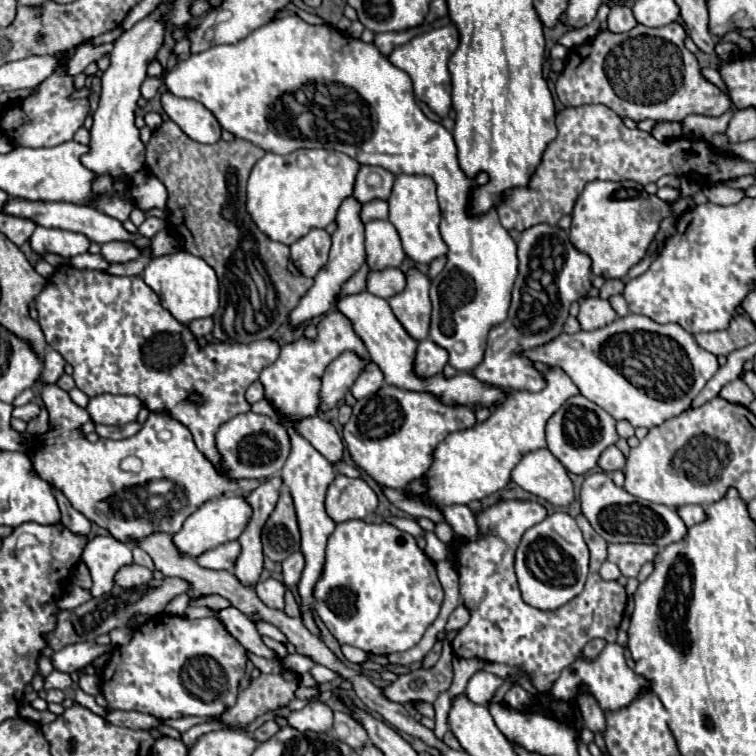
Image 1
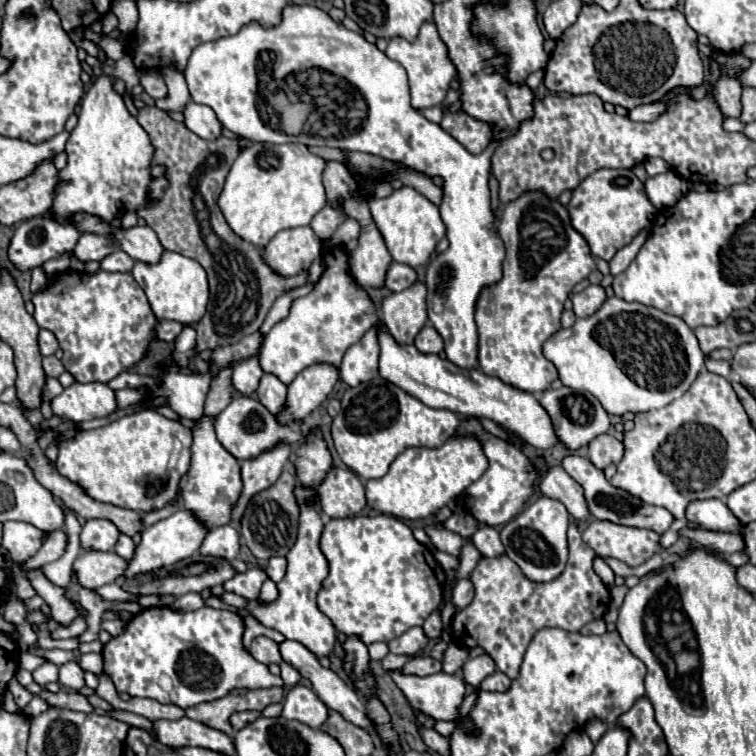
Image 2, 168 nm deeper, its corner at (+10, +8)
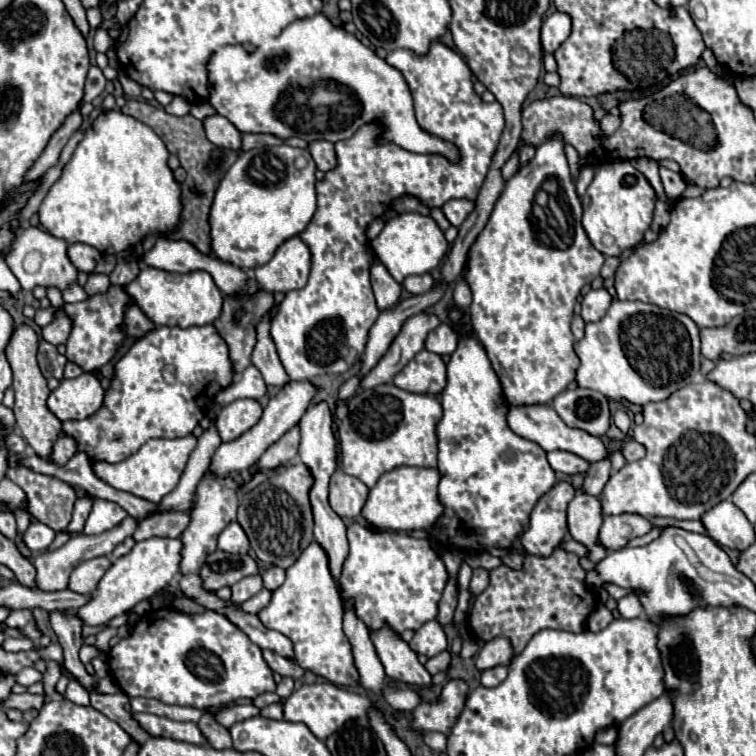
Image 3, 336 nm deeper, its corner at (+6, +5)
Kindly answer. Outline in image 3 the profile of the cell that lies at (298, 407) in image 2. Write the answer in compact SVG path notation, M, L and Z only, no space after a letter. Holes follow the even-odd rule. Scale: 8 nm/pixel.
M289 381L271 401L269 405L263 409L263 417L261 421L251 429L247 431L245 435L241 435L239 439L231 441L231 443L221 443L221 447L215 451L213 459L211 459L211 471L221 475L221 477L227 477L227 475L233 475L233 473L243 473L247 471L263 453L269 445L273 445L285 431L289 431L289 427L295 427L299 421L301 421L301 415L305 415L305 411L309 409L313 397L317 395L317 387L309 381Z

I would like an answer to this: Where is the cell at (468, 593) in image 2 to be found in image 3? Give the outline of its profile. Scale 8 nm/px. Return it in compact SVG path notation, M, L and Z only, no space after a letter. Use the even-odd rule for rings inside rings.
M475 569L473 571L473 577L471 577L471 583L469 583L469 591L473 597L477 597L481 591L485 591L489 583L489 571L485 569Z

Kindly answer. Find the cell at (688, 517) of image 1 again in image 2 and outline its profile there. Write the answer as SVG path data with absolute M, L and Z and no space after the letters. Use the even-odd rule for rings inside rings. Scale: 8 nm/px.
M695 500L687 508L687 520L705 530L733 532L741 534L743 524L733 516L733 512L723 504L723 500Z

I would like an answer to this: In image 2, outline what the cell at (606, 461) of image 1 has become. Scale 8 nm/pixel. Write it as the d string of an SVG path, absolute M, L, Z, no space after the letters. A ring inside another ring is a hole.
M601 434L589 442L589 460L599 470L605 470L609 464L619 464L623 452L623 442L611 434Z

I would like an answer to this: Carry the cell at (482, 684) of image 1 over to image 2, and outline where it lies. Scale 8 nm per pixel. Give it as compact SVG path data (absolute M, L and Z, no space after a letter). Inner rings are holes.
M481 654L481 656L477 656L477 658L469 658L469 660L463 664L463 668L461 668L463 680L465 680L467 684L471 684L471 686L479 686L481 680L483 680L485 676L493 674L495 670L497 670L495 660L493 660L489 654Z

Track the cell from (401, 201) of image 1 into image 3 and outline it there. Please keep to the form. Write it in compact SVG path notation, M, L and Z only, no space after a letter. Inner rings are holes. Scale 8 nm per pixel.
M401 213L389 219L383 231L369 245L373 253L379 257L379 261L393 275L393 279L399 283L407 275L423 275L439 267L449 249L449 243L445 241L445 235L437 225L437 221L431 215L421 215L421 213Z

